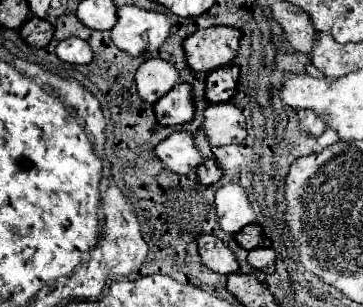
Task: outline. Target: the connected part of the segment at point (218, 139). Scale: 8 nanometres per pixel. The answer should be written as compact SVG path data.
M216 104L204 110L204 134L210 146L240 144L246 138L244 116L234 104Z

